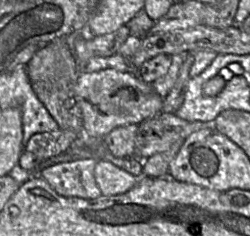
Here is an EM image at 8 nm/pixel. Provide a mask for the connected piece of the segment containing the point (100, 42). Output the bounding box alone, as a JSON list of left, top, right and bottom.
[75,26,131,72]

